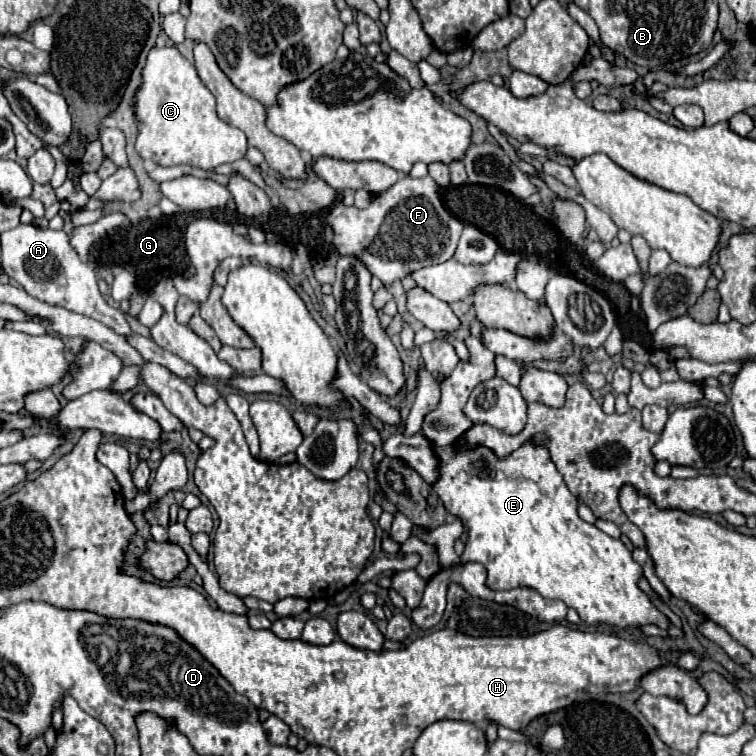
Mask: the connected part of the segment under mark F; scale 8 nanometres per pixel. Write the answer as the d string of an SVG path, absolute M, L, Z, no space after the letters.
M410 176L402 178L386 192L376 194L364 210L344 206L340 202L330 208L326 222L332 228L332 244L336 252L340 256L358 258L372 276L382 280L384 286L390 286L428 264L442 264L444 260L450 260L456 252L460 232L464 230L464 224L444 208L438 186L430 176L420 180Z

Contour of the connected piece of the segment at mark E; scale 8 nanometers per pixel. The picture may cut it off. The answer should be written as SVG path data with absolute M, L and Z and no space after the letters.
M470 336L470 338L466 340L466 346L468 346L468 350L470 350L470 360L468 360L468 362L458 362L458 366L454 368L454 372L442 382L442 400L440 400L438 408L432 410L432 412L426 416L424 424L422 424L422 434L434 444L434 448L436 448L440 460L442 460L442 462L440 462L440 480L434 484L434 492L442 498L446 510L448 510L450 514L454 514L456 518L462 520L464 530L466 530L466 536L468 536L466 548L464 548L464 554L460 556L460 560L462 560L462 562L480 562L480 564L486 568L486 584L488 584L488 588L492 588L492 590L512 590L512 588L520 588L520 586L532 588L532 590L536 590L536 592L538 592L540 596L544 596L544 598L552 598L552 600L562 600L562 602L566 602L566 606L568 606L568 608L574 608L574 610L578 612L578 616L580 616L586 624L604 622L604 624L618 626L618 628L640 628L640 626L646 626L646 624L656 624L658 628L664 628L664 630L670 628L670 626L672 626L670 620L654 606L654 602L650 600L650 596L648 596L644 590L638 588L638 580L642 578L642 566L640 566L638 562L634 562L632 552L628 552L628 548L626 548L620 540L610 538L608 534L604 534L602 530L598 530L594 524L588 524L588 522L584 522L584 520L578 516L576 496L572 496L570 490L566 488L566 484L564 484L562 476L558 474L556 466L550 462L548 450L546 450L544 446L534 446L532 442L526 442L520 450L516 450L512 456L502 458L502 460L496 458L496 454L494 454L492 450L484 448L484 446L480 446L480 448L476 448L476 450L456 452L456 448L454 448L456 440L472 426L472 420L468 420L468 418L464 416L462 408L464 408L464 404L466 404L470 392L476 388L476 384L480 384L480 382L484 382L484 380L490 380L490 378L494 376L494 354L492 354L478 338L474 338L474 336Z

